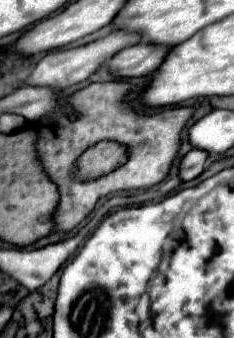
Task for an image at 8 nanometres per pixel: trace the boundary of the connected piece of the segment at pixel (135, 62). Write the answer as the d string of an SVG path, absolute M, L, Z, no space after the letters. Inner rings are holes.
M140 42L132 48L124 48L112 64L112 72L118 78L136 78L136 76L150 76L160 68L164 58L170 54L172 46L162 46L162 44L152 44L152 42Z

